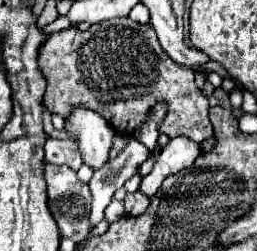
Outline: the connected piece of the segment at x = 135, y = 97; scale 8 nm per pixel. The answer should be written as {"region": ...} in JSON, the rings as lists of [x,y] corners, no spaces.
{"region":[[[119,17],[119,19],[109,19],[97,25],[91,25],[87,31],[81,31],[77,27],[63,29],[47,37],[43,47],[39,49],[37,63],[39,63],[41,75],[47,79],[45,105],[49,113],[59,113],[61,117],[67,117],[73,105],[85,105],[101,113],[107,119],[107,123],[121,135],[133,135],[139,123],[145,121],[147,111],[157,101],[167,101],[169,111],[167,111],[165,121],[159,127],[161,133],[167,133],[169,137],[185,135],[197,143],[213,135],[213,127],[207,115],[209,101],[197,89],[195,79],[193,79],[193,69],[179,67],[177,63],[171,63],[167,55],[163,55],[163,49],[159,47],[159,41],[155,39],[155,31],[151,25],[141,25],[141,23],[131,21],[129,17]]]}

